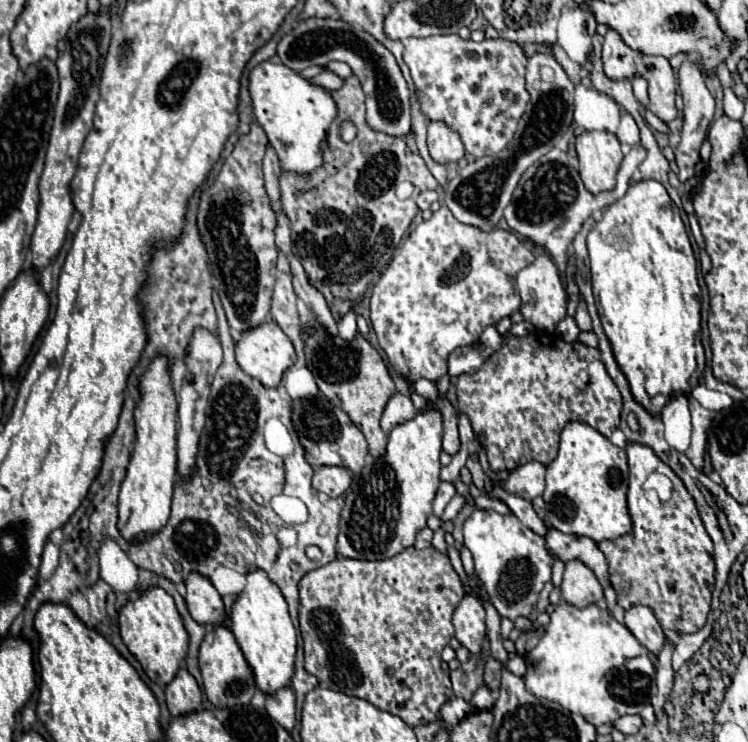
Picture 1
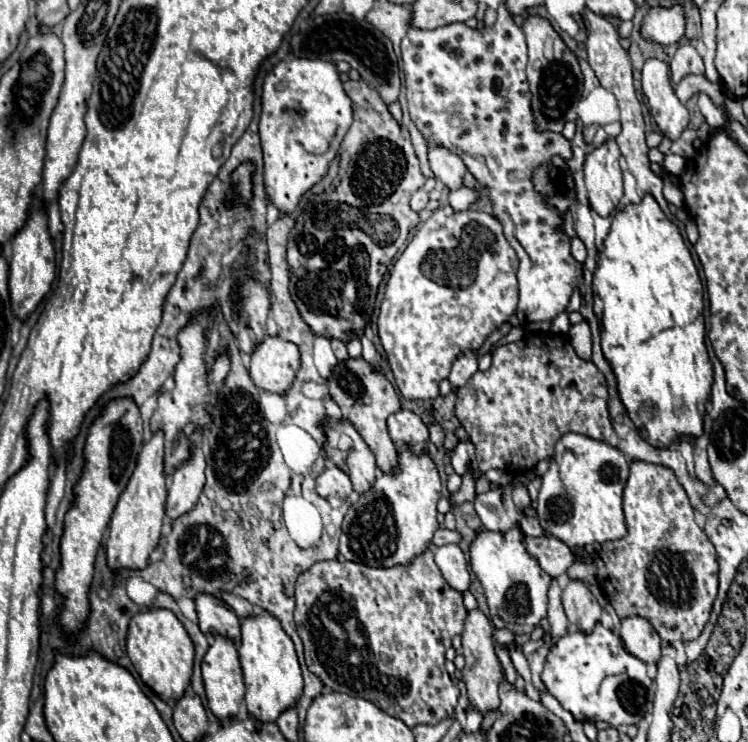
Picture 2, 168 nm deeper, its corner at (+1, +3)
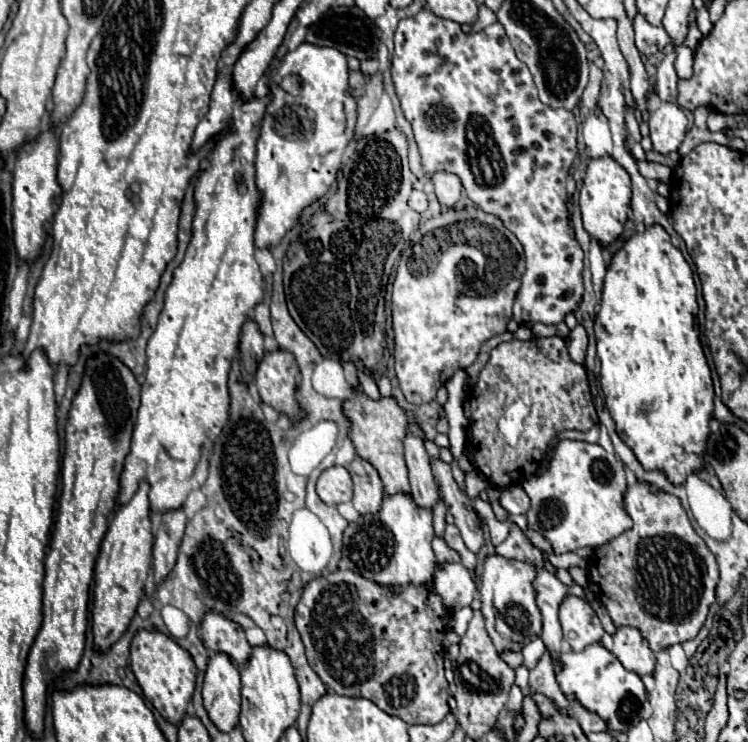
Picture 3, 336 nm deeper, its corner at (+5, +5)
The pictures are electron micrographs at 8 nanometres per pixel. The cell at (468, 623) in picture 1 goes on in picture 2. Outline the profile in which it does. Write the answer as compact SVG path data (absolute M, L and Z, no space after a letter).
M474 609L468 613L466 623L464 623L464 633L462 633L462 655L466 657L466 665L462 669L462 681L466 685L470 709L474 709L482 715L498 709L498 705L500 705L498 689L500 689L500 683L504 681L502 665L500 665L500 659L494 651L492 631L494 629L490 625L490 619L480 609Z

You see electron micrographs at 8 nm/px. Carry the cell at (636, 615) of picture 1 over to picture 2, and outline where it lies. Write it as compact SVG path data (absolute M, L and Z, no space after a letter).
M628 617L622 621L620 639L624 649L638 657L644 663L658 663L660 659L660 637L656 635L654 627L642 617Z

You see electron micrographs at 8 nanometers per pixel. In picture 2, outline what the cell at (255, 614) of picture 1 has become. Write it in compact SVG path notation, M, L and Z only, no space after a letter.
M264 611L262 615L254 615L242 621L242 641L238 653L244 671L248 713L256 721L274 723L280 713L296 705L296 699L300 699L300 691L304 687L292 639L284 633L282 625Z

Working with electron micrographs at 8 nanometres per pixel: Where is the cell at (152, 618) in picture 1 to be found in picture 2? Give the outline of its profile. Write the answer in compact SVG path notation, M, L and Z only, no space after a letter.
M152 609L132 617L126 639L128 657L140 679L166 703L176 703L190 687L194 667L194 645L172 611Z

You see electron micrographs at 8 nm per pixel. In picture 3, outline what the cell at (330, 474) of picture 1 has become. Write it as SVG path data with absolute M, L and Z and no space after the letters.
M330 467L322 471L316 483L316 493L326 505L338 505L352 499L352 479L344 467Z

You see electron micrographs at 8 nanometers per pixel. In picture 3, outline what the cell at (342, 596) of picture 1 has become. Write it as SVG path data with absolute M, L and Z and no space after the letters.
M336 569L334 573L330 575L320 575L312 581L308 581L304 585L304 591L302 591L302 597L296 605L296 615L294 615L294 621L296 621L296 629L304 641L304 647L306 647L306 657L308 657L308 663L310 667L316 671L316 675L322 679L322 683L332 689L334 693L338 695L346 695L346 697L364 697L372 703L376 703L382 711L386 711L388 715L396 715L400 717L404 723L408 725L414 725L414 723L420 723L420 725L434 725L434 723L440 723L448 713L450 713L450 707L448 707L448 681L444 677L444 665L442 665L442 655L444 655L444 645L442 645L442 639L444 639L444 631L446 631L446 619L448 619L448 611L442 603L442 597L432 593L430 587L432 583L426 583L426 585L410 585L408 589L400 591L400 593L394 593L392 587L386 587L386 585L378 585L354 571L342 571L342 569Z

